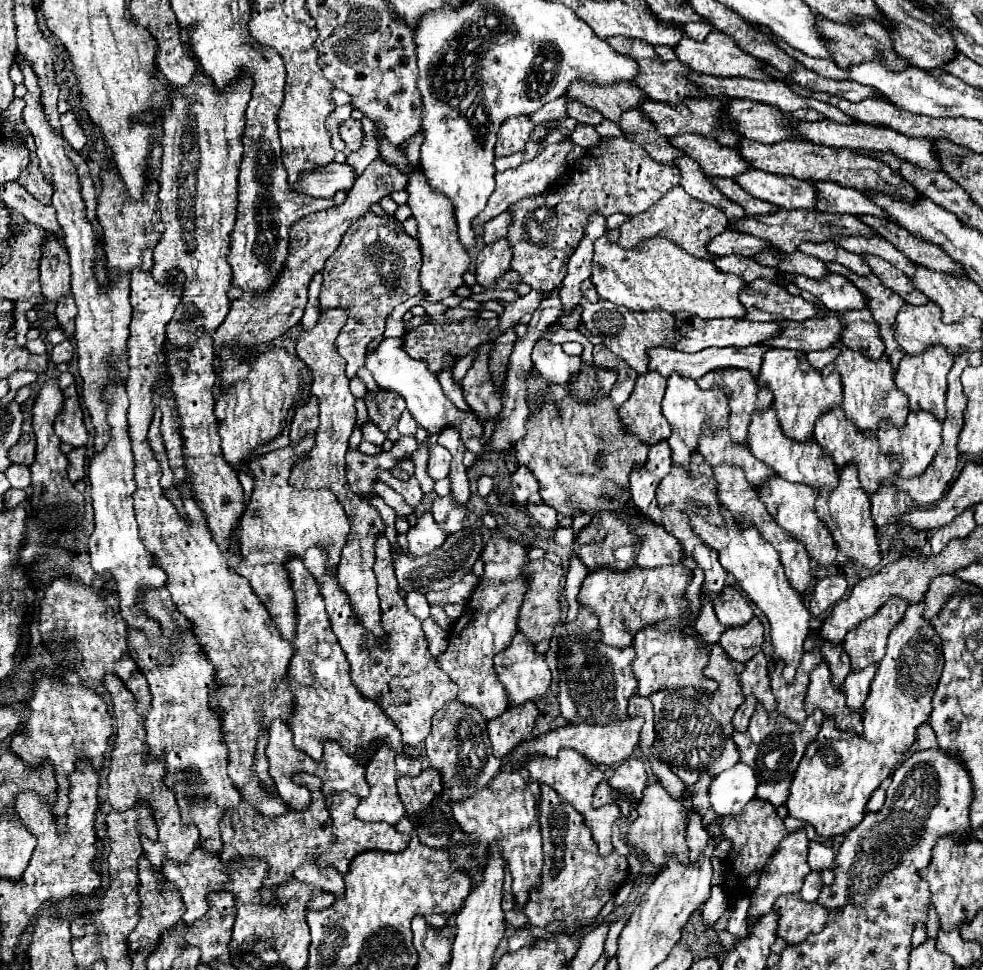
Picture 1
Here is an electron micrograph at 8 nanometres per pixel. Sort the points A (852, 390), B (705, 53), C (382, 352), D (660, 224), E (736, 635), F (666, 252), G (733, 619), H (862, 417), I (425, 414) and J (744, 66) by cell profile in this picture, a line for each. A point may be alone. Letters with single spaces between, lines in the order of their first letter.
A H
B J
C I
D
E
F
G

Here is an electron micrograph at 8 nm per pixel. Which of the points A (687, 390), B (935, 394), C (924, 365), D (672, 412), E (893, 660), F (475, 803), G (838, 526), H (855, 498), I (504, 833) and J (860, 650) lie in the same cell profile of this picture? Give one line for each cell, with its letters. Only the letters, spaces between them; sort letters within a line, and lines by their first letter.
A D
B C
E
F I
G H
J

